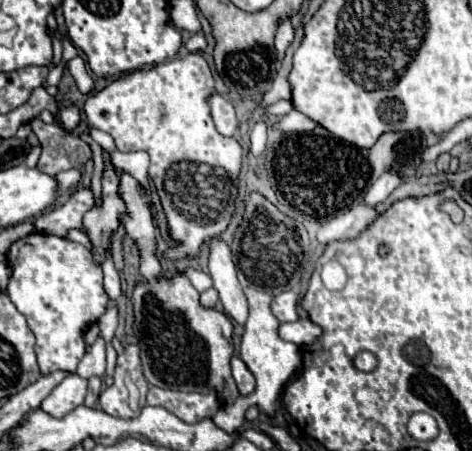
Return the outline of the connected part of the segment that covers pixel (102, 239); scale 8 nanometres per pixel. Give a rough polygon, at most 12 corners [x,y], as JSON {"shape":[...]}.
{"shape":[[103,151],[101,207],[83,217],[97,265],[125,215],[119,173]]}

